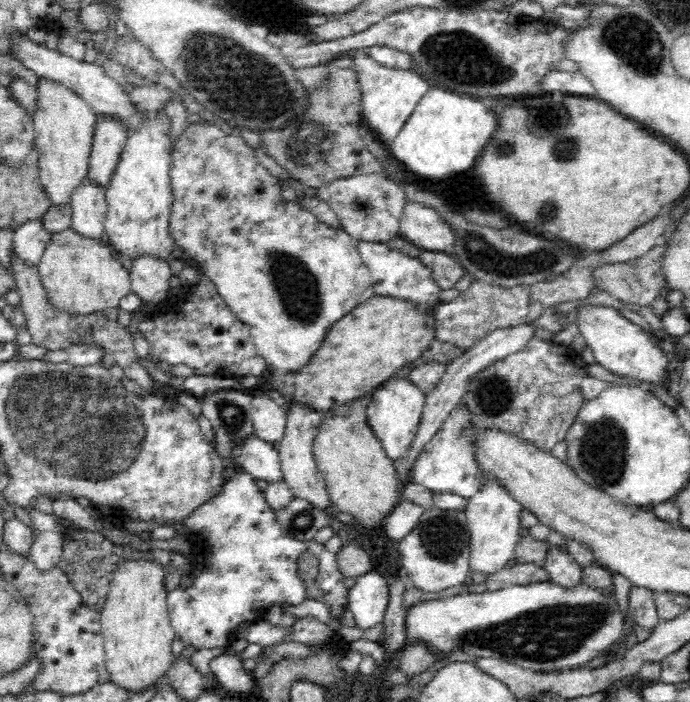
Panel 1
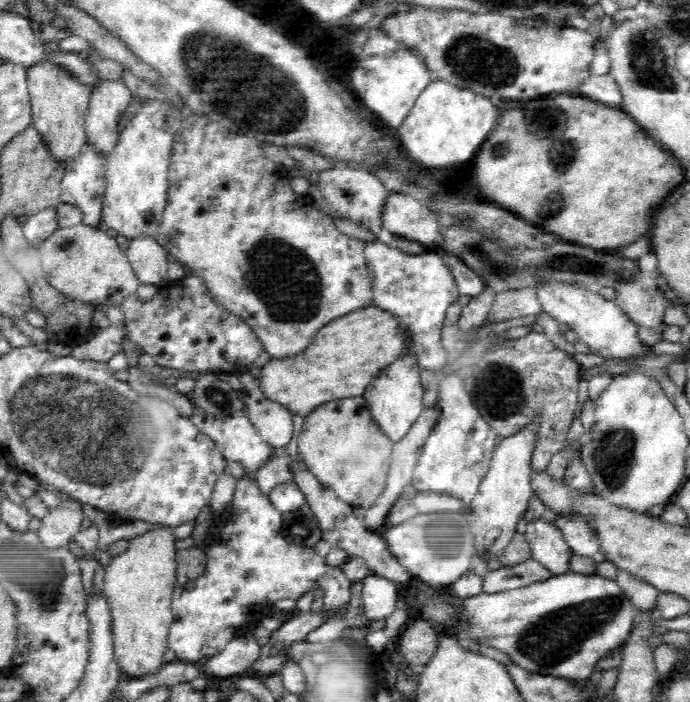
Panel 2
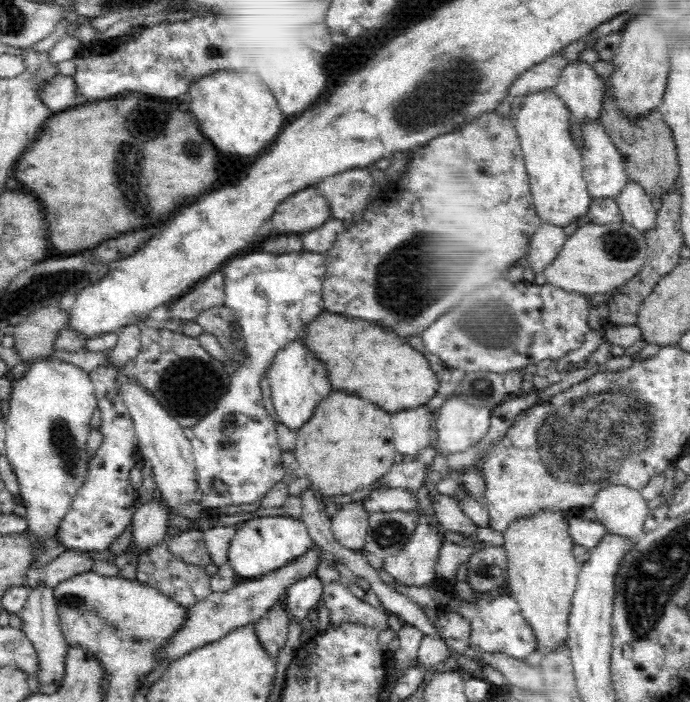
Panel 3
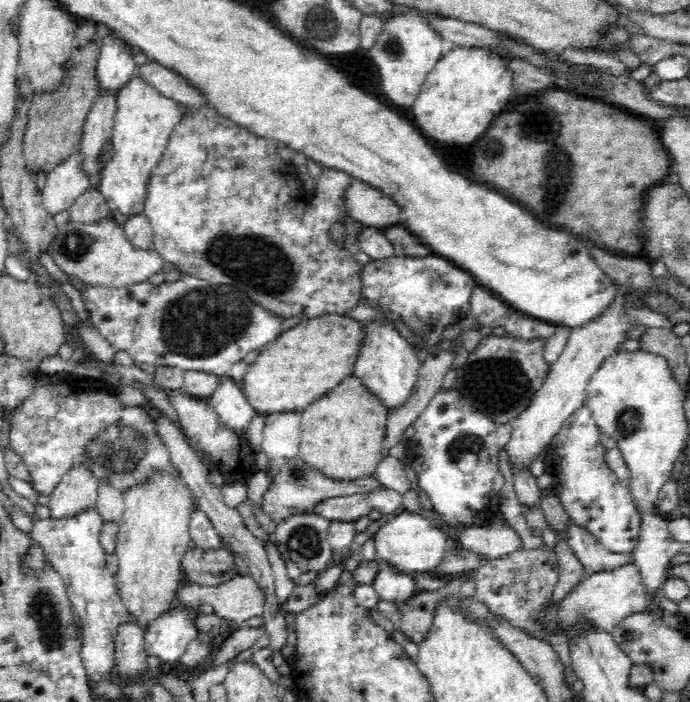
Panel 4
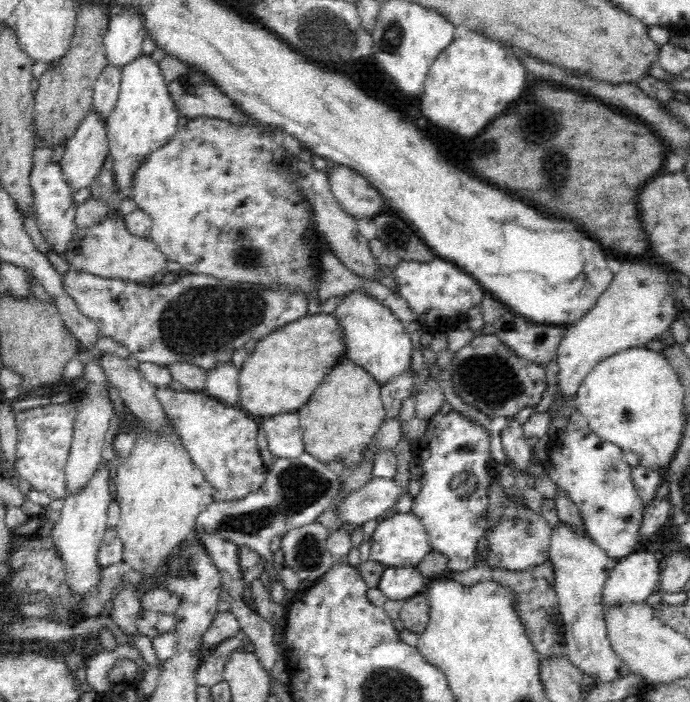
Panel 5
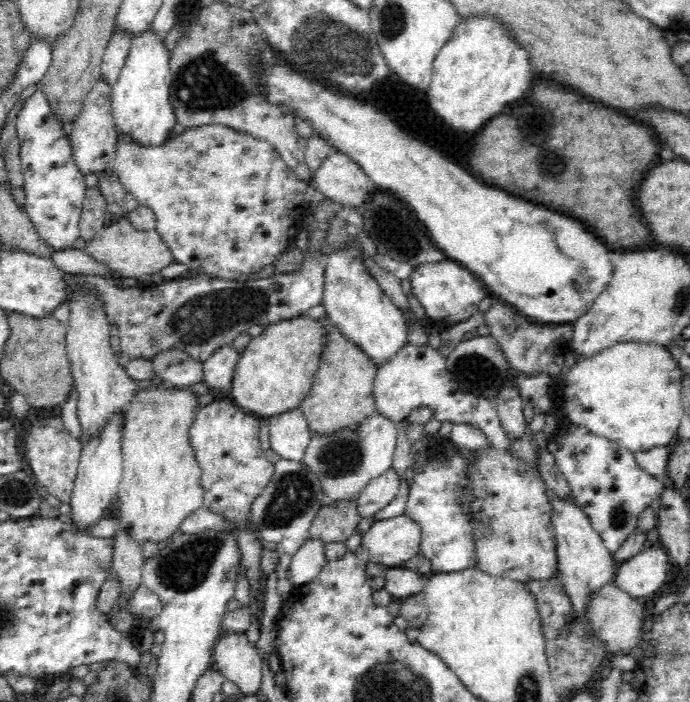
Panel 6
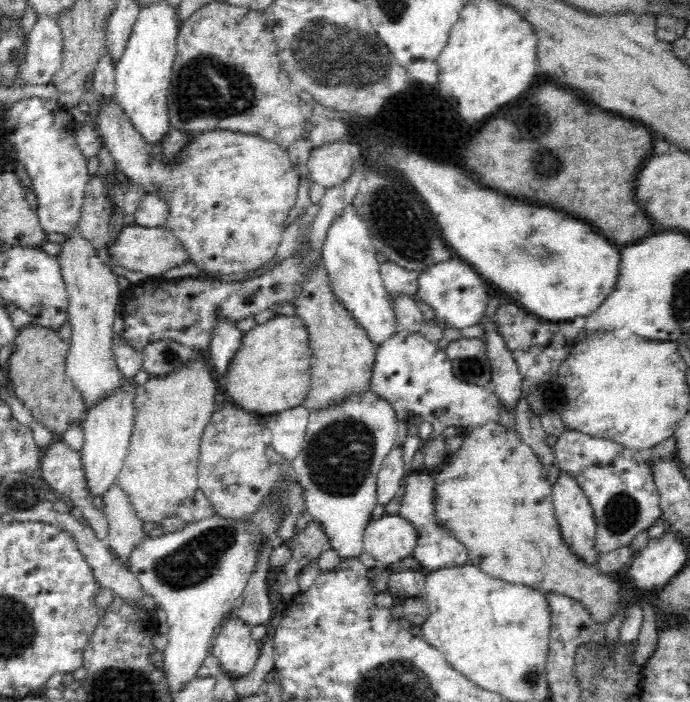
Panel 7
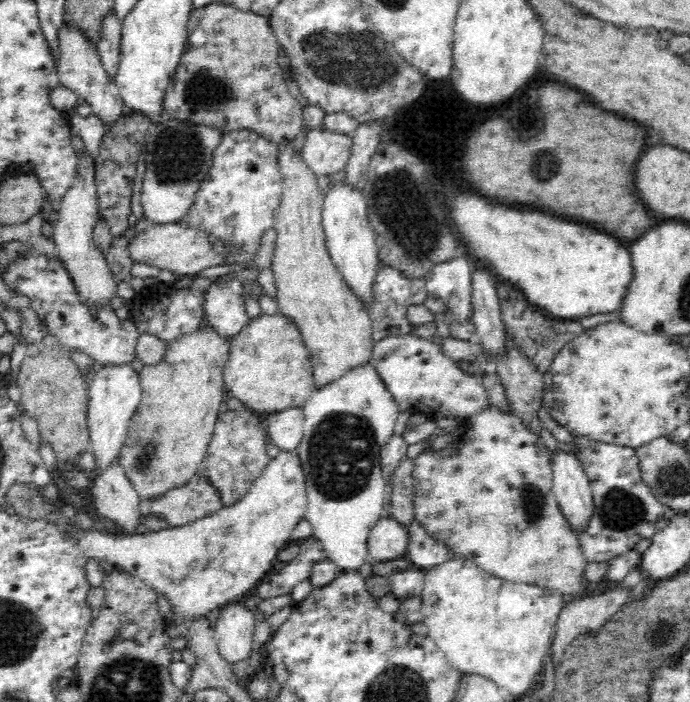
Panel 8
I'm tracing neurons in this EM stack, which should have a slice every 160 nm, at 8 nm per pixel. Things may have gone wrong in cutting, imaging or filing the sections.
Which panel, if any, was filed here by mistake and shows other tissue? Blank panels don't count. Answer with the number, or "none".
none

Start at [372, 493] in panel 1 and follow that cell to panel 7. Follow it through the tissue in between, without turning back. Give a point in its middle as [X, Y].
[343, 355]

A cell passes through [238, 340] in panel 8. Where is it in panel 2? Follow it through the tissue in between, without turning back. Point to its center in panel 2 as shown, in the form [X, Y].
[346, 354]

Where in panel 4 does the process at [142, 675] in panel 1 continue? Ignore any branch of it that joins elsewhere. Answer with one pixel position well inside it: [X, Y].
[153, 534]

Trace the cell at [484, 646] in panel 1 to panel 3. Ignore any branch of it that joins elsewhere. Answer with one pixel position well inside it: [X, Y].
[122, 623]

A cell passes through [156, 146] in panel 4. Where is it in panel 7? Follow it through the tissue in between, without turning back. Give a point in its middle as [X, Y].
[144, 74]

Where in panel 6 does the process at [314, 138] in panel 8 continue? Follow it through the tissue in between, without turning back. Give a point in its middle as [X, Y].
[340, 178]

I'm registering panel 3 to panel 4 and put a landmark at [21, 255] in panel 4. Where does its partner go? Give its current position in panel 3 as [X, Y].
[668, 255]

